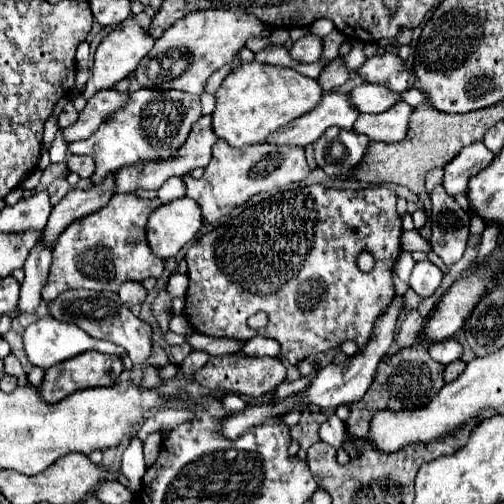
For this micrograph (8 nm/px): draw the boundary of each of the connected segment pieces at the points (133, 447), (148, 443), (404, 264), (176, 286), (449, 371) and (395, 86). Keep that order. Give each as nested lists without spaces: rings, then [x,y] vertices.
[[[135,436],[127,450],[123,452],[123,460],[121,460],[121,472],[129,478],[129,490],[131,492],[139,492],[141,488],[141,480],[145,474],[145,466],[143,466],[143,442]]]
[[[151,434],[145,440],[145,466],[151,466],[157,460],[159,450],[161,450],[161,440],[163,440],[161,434]]]
[[[401,254],[401,258],[399,258],[397,264],[395,264],[395,274],[397,274],[403,282],[409,282],[411,270],[413,270],[414,266],[415,262],[413,262],[411,254]]]
[[[173,274],[171,276],[171,282],[167,284],[167,292],[171,298],[185,298],[185,292],[187,292],[187,276],[183,274]]]
[[[457,360],[457,362],[453,362],[453,364],[447,364],[447,368],[445,368],[445,382],[457,380],[457,376],[459,376],[463,370],[465,370],[465,362],[463,362],[463,360]]]
[[[383,54],[383,56],[371,56],[365,60],[365,64],[359,70],[361,78],[367,82],[383,84],[391,88],[393,92],[405,92],[413,86],[415,76],[407,70],[405,62],[397,54]]]

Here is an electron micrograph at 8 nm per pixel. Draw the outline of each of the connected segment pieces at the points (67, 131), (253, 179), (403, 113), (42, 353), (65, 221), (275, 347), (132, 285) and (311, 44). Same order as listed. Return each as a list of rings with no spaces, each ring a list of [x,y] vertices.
[[[115,88],[99,90],[91,100],[87,100],[87,106],[79,114],[77,124],[63,128],[65,140],[73,142],[73,140],[89,138],[105,120],[109,120],[109,116],[113,116],[113,112],[117,112],[117,108],[125,106],[125,102],[129,100],[129,94],[131,92],[119,92]]]
[[[217,140],[213,146],[213,158],[205,168],[205,174],[199,180],[193,180],[189,174],[183,176],[187,186],[187,196],[193,198],[203,212],[207,222],[217,222],[219,218],[233,212],[233,208],[245,204],[259,192],[273,190],[277,186],[287,186],[291,182],[301,182],[309,176],[309,166],[303,148],[287,148],[277,144],[257,144],[253,148],[237,150],[225,140]]]
[[[401,100],[387,112],[361,114],[353,130],[357,134],[365,134],[373,142],[399,142],[403,140],[403,136],[407,136],[411,114],[413,114],[413,108]]]
[[[45,316],[37,322],[33,322],[31,326],[25,328],[25,334],[23,334],[23,344],[25,344],[25,352],[31,360],[33,366],[39,366],[43,370],[55,366],[55,364],[61,364],[73,356],[79,356],[81,352],[85,350],[97,350],[106,354],[116,355],[122,357],[127,352],[121,346],[117,346],[108,340],[97,340],[97,338],[89,338],[81,328],[77,328],[75,324],[65,324],[61,320],[55,320],[53,316]]]
[[[109,174],[99,186],[93,186],[91,190],[73,190],[69,192],[51,212],[49,222],[43,232],[43,242],[47,248],[53,248],[59,240],[61,232],[73,224],[75,220],[83,218],[85,214],[93,214],[99,208],[103,208],[111,196],[113,196],[113,174]]]
[[[255,336],[249,342],[245,342],[243,350],[249,356],[279,356],[281,354],[281,344],[273,338],[265,338],[265,336]]]
[[[129,280],[129,282],[121,284],[119,296],[121,296],[121,300],[131,308],[131,306],[135,306],[135,304],[141,304],[141,302],[147,298],[147,290],[143,288],[143,284]]]
[[[307,34],[303,36],[301,40],[297,40],[293,44],[293,48],[289,50],[291,58],[297,60],[297,62],[303,62],[303,64],[311,64],[311,62],[317,62],[321,58],[321,52],[323,52],[323,40],[315,34]]]

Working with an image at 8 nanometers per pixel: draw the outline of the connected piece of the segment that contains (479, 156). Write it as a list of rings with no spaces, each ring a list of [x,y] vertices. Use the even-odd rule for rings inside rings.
[[[475,142],[471,146],[465,146],[447,166],[445,166],[445,176],[443,176],[443,188],[449,192],[449,196],[467,196],[467,182],[485,170],[495,154],[483,144]]]

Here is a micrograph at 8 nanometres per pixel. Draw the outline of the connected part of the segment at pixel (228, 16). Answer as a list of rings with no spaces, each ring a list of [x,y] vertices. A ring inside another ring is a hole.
[[[231,10],[191,12],[185,18],[177,20],[177,24],[173,24],[159,40],[155,40],[155,46],[141,60],[141,64],[137,66],[137,74],[133,72],[133,76],[137,76],[137,80],[141,82],[143,88],[159,88],[159,90],[175,88],[175,90],[183,90],[183,92],[191,92],[191,94],[203,94],[209,76],[213,72],[217,72],[219,68],[223,68],[225,64],[231,64],[233,58],[245,48],[247,40],[265,38],[267,34],[271,34],[269,26],[265,26],[255,16],[249,16],[249,14],[243,14],[243,12],[231,12]]]

